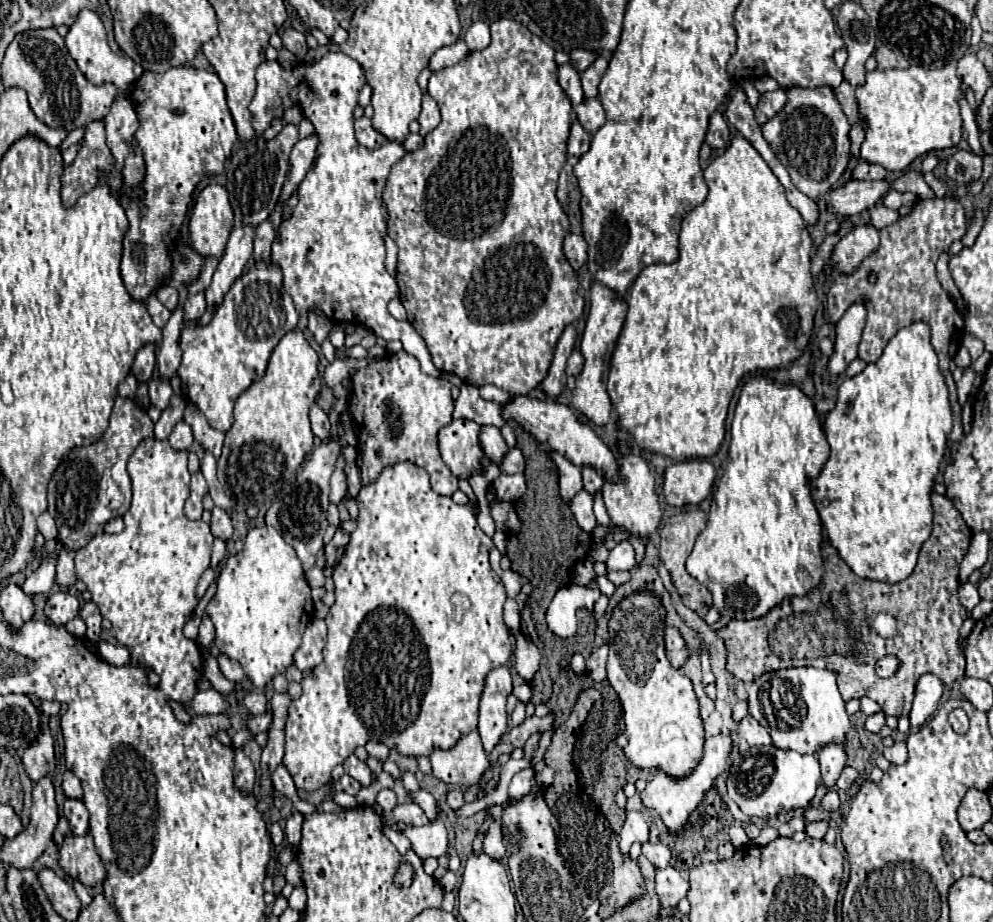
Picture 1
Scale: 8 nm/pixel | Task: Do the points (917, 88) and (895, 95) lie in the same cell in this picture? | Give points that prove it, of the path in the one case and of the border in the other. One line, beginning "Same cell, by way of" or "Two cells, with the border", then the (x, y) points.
Same cell, by way of (901, 83)

